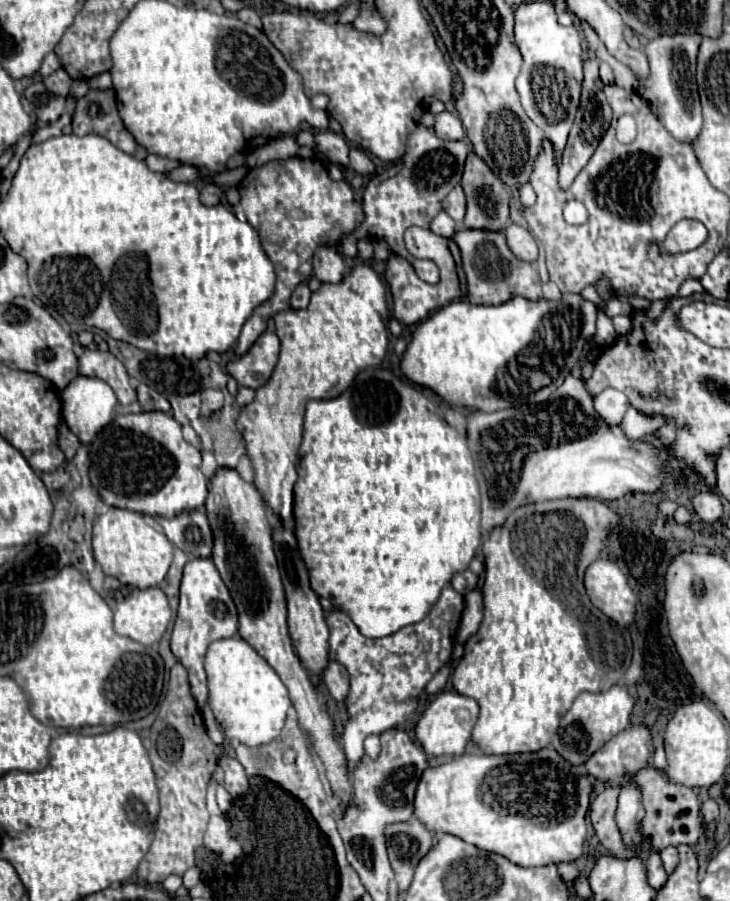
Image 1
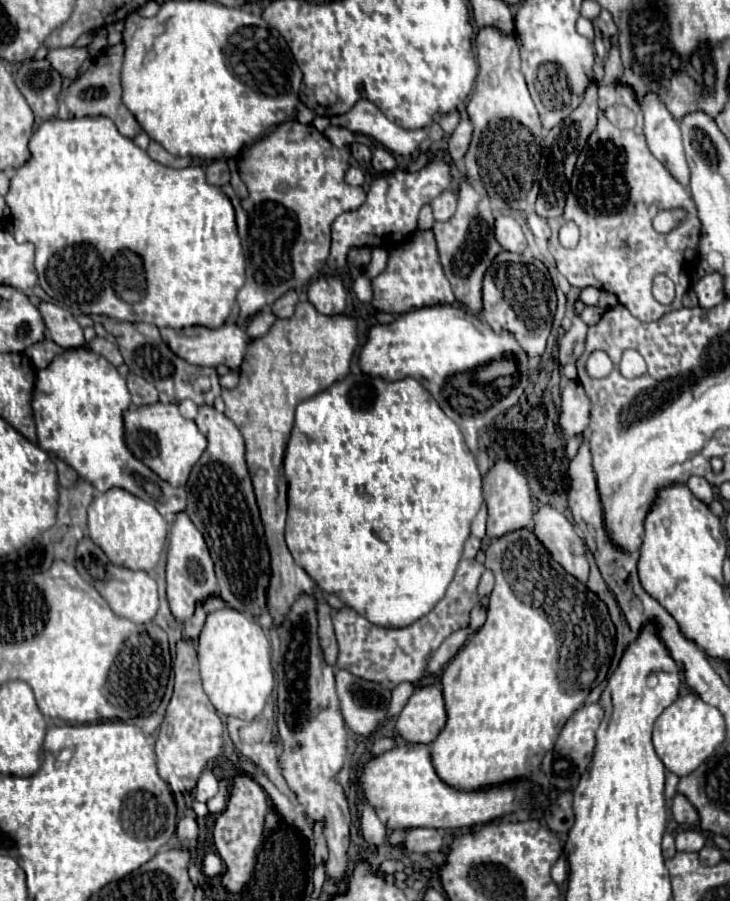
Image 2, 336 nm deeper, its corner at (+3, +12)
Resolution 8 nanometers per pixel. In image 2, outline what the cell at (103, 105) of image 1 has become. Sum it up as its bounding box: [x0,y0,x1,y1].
[63,43,141,139]

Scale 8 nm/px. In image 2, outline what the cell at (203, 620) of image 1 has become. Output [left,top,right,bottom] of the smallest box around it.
[167,513,217,623]

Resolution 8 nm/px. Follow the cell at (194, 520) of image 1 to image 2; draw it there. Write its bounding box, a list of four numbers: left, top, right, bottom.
[33,349,185,515]

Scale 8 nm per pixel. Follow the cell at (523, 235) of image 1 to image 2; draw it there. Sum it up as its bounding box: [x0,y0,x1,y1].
[495,215,527,253]

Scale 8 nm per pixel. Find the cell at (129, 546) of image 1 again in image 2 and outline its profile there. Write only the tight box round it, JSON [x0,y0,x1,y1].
[87,489,167,571]

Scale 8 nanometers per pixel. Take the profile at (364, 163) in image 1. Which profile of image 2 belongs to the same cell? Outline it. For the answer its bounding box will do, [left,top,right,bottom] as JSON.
[371,147,395,171]

